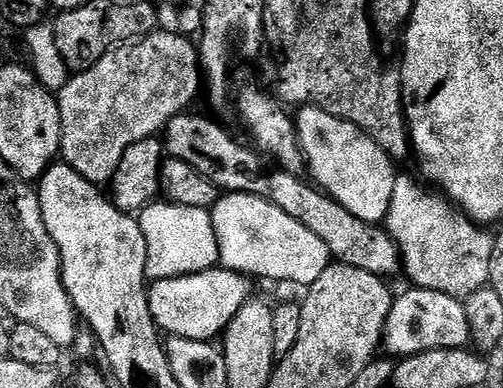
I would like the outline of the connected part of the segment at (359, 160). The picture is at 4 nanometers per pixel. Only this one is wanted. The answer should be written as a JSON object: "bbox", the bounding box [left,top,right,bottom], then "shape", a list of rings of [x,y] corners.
{"bbox":[296,106,396,223],"shape":[[[318,106],[301,107],[296,114],[296,125],[298,143],[302,145],[302,155],[306,157],[306,169],[313,185],[348,208],[352,216],[365,222],[385,223],[396,175],[395,159],[387,156],[384,148],[356,128],[356,124],[332,116]]]}

